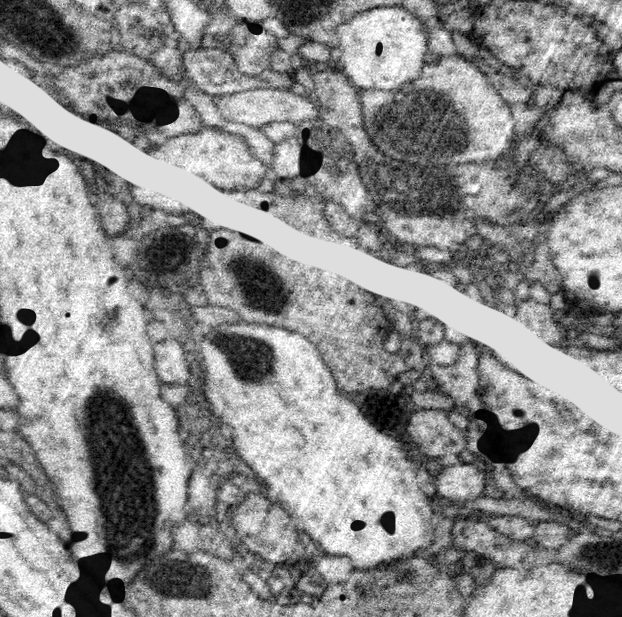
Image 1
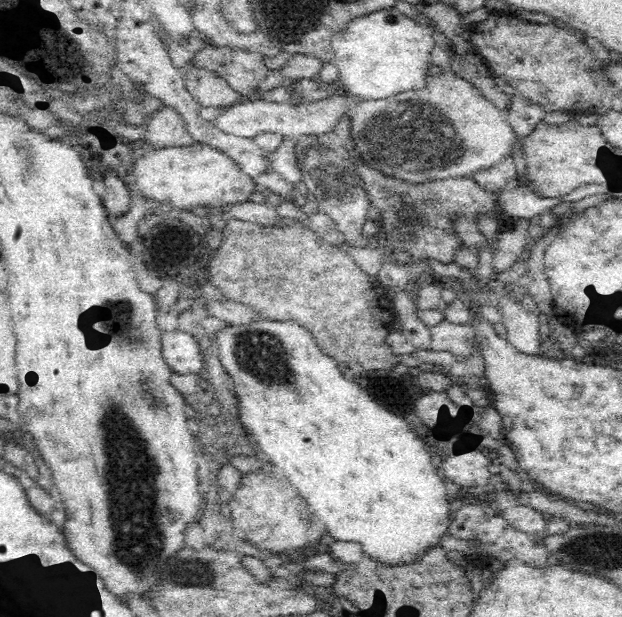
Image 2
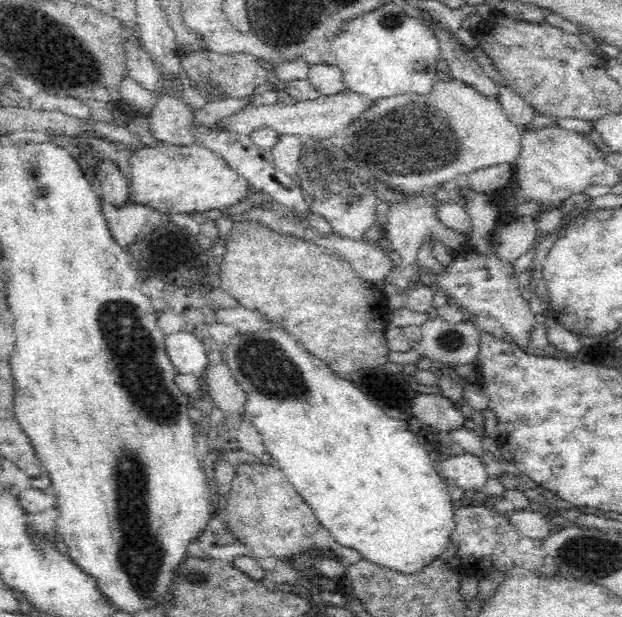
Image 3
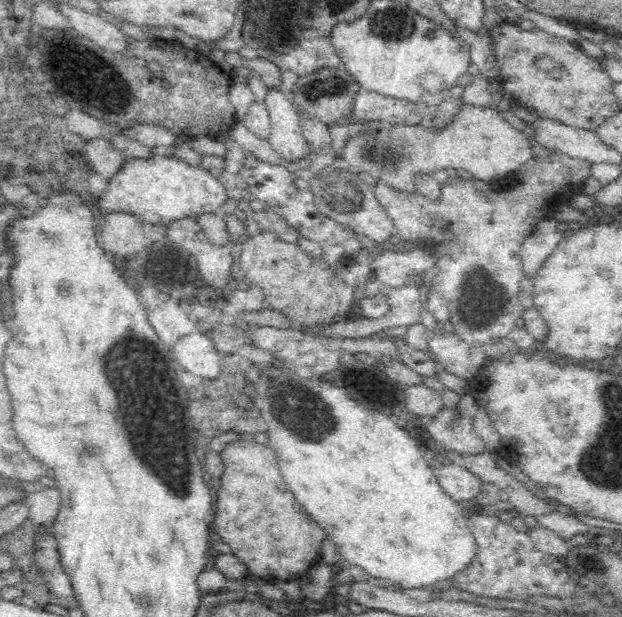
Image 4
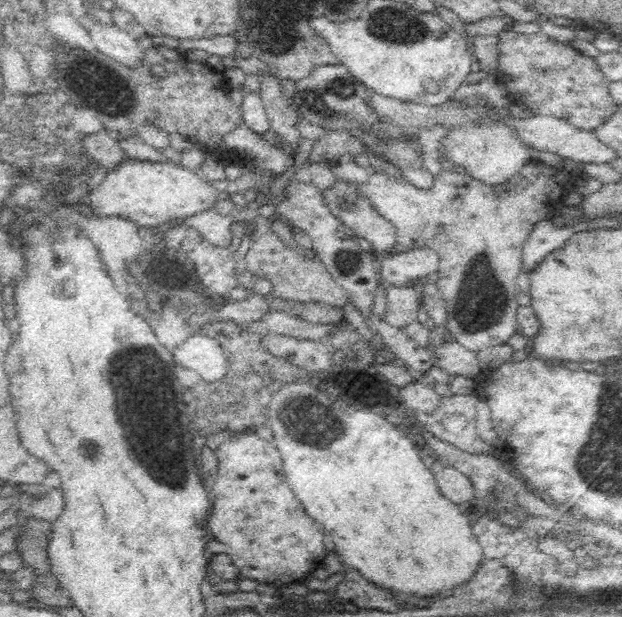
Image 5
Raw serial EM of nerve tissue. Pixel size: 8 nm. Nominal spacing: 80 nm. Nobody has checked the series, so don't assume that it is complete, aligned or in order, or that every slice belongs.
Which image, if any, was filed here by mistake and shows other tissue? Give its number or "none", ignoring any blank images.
none

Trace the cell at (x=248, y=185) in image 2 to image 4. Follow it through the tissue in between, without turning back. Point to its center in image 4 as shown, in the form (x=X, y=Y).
(x=158, y=189)

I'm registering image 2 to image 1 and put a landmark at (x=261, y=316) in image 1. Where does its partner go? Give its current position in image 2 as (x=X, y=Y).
(x=268, y=304)

